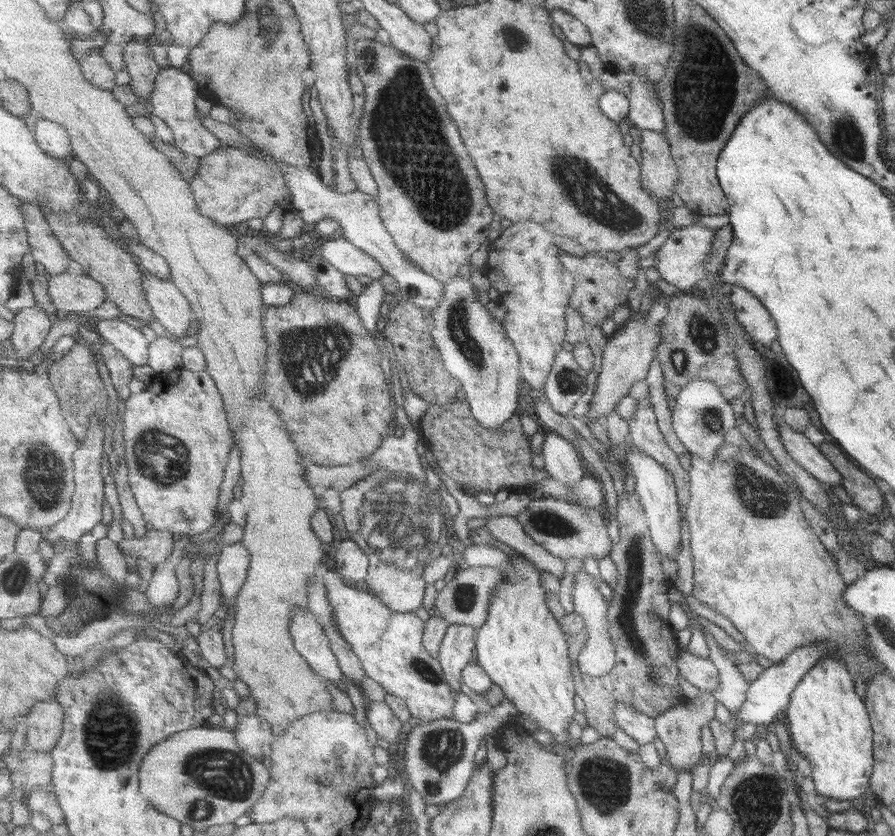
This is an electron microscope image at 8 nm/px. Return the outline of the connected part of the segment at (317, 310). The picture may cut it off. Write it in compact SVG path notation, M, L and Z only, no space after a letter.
M296 293L286 306L267 306L264 328L268 338L268 382L266 400L280 412L300 452L322 466L354 465L364 462L390 436L390 422L397 416L390 382L382 368L382 349L366 328L354 301L320 293Z

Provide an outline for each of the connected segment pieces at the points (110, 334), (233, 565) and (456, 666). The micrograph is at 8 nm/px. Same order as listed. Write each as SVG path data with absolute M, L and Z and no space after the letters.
M117 318L101 320L97 332L104 341L110 342L124 354L128 360L138 366L150 364L150 340L137 327Z
M240 541L236 544L225 546L222 549L222 554L218 560L217 570L219 573L219 579L222 584L223 595L227 597L226 603L228 603L230 612L230 606L234 606L234 602L237 602L236 599L240 595L244 584L247 582L251 568L252 554L243 544L243 541Z
M454 624L448 630L444 643L442 643L442 653L440 653L440 662L443 664L447 681L459 692L459 696L463 694L460 691L461 682L464 679L464 669L474 660L474 652L476 652L478 644L478 630L469 625Z

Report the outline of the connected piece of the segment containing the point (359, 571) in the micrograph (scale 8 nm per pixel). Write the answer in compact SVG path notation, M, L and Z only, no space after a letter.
M353 538L340 542L339 551L333 554L336 572L350 583L367 581L371 568L368 554Z

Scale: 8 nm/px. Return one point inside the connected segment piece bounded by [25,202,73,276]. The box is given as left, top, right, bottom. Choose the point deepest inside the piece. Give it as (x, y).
(47, 248)

